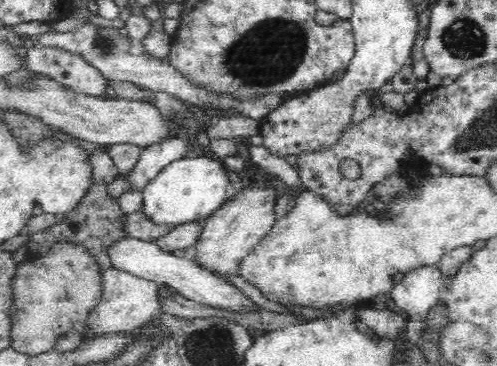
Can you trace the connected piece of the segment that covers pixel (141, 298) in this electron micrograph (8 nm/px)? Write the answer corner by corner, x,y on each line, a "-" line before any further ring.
115,266
105,269
102,276
106,291
103,292
102,303
93,314
97,336
141,328
161,311
163,294
157,281
143,279
134,273
115,269

